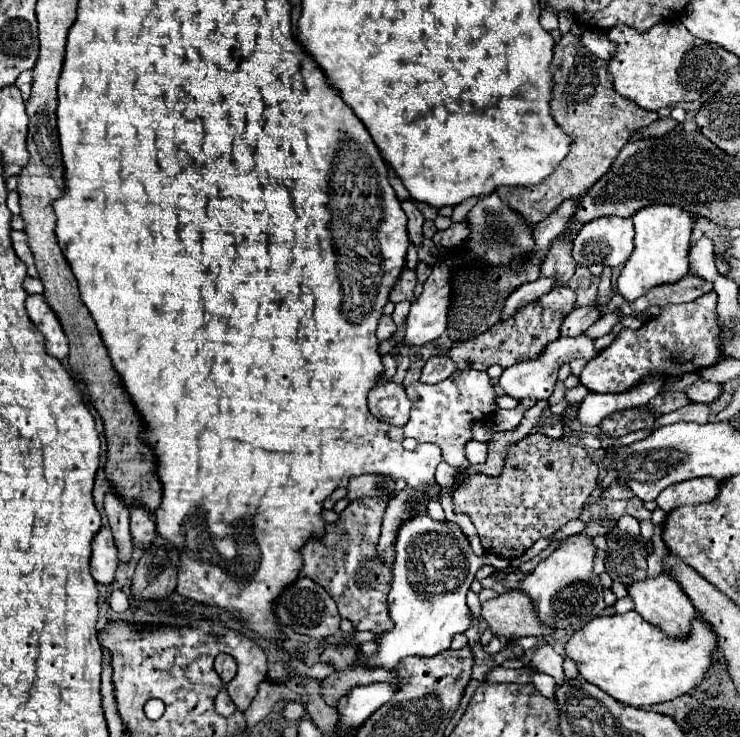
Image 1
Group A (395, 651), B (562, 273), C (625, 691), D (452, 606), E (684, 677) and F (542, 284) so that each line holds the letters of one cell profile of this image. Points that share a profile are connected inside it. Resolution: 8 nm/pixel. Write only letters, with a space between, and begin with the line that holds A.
A D
B
C E
F

